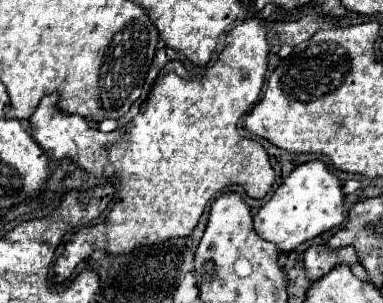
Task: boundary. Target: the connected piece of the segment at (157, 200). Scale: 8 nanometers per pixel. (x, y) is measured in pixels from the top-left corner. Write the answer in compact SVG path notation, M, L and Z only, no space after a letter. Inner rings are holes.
M257 17L253 21L243 21L241 25L233 27L231 33L227 33L223 53L219 55L213 67L205 69L203 79L193 79L193 81L183 79L181 77L183 65L179 61L171 61L155 81L147 97L145 111L137 113L127 123L125 131L115 129L113 133L101 133L97 127L89 125L83 117L61 113L57 107L55 93L41 99L39 107L29 119L29 127L31 127L31 137L43 147L43 151L51 159L73 161L77 167L81 167L85 173L93 177L103 177L103 179L115 177L119 181L117 199L111 211L107 213L105 223L99 223L99 227L87 225L69 237L63 253L59 255L53 267L55 283L63 283L73 273L73 269L81 261L85 261L95 249L103 249L109 255L127 255L141 245L155 245L169 239L191 235L199 217L205 211L205 205L229 185L243 185L247 197L251 199L263 199L267 195L269 187L275 181L275 173L269 163L269 157L257 141L241 137L243 133L239 131L241 117L247 115L255 105L255 101L259 99L267 71L267 53L269 53L269 45L265 39L265 25Z

